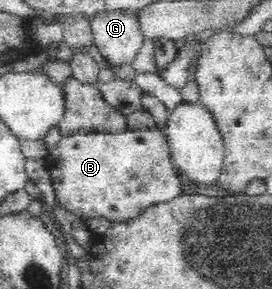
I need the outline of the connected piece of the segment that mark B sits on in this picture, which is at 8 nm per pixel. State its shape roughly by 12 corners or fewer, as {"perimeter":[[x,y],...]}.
{"perimeter":[[162,127],[78,128],[45,157],[56,201],[122,221],[188,183]]}

